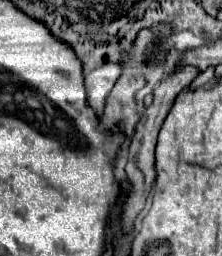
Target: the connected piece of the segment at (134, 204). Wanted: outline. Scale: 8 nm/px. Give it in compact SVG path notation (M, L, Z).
M181 66L179 70L173 68L165 78L163 82L159 82L159 86L155 86L155 94L153 94L153 100L151 104L147 106L147 110L143 112L143 118L139 120L139 126L135 126L135 134L131 138L131 146L129 146L129 162L125 166L125 172L127 172L127 178L129 182L133 184L133 192L129 194L127 198L127 204L123 208L123 228L125 232L131 232L133 230L133 222L137 220L137 216L143 212L145 208L145 200L147 200L147 194L151 190L151 182L155 180L155 170L153 170L153 164L155 164L155 144L157 144L157 132L173 104L173 100L177 98L177 94L187 88L195 78L197 78L199 70L195 70L195 66Z

